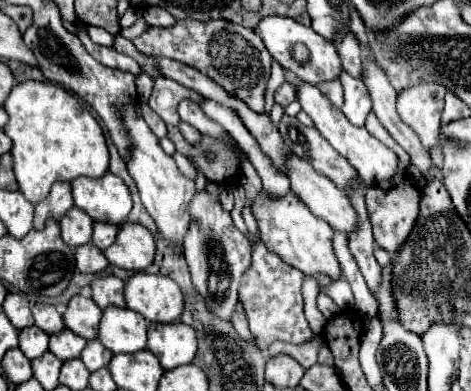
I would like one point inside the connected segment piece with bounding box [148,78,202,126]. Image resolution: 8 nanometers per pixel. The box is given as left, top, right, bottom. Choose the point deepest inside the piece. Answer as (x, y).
(165, 96)

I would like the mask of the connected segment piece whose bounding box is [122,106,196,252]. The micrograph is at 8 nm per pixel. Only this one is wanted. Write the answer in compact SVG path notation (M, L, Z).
M126 106L122 108L122 120L126 124L126 128L130 130L130 140L132 140L132 160L128 164L128 172L134 178L142 204L146 208L146 212L154 218L158 232L162 234L162 238L178 252L184 250L184 236L186 230L190 228L190 202L196 194L196 186L194 180L188 180L176 166L174 158L168 156L160 144L158 138L150 132L148 124L142 120L142 116L138 116L138 108L136 106Z

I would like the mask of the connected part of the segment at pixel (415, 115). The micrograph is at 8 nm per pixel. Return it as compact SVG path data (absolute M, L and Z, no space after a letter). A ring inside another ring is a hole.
M420 80L398 96L400 118L420 136L422 144L430 150L436 146L440 132L440 114L444 110L446 88L436 82Z

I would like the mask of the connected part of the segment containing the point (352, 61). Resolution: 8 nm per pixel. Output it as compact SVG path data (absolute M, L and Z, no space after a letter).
M350 32L350 36L346 36L342 42L340 42L340 48L338 48L340 56L342 56L342 62L344 62L344 70L354 76L354 78L362 78L362 48L358 44L358 40L354 38L354 34Z

